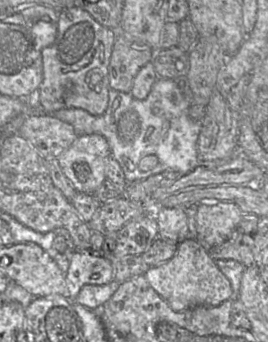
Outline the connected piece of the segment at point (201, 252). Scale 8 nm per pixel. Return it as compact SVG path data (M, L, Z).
M186 239L177 244L177 252L169 261L149 268L145 278L151 287L175 312L187 311L197 306L215 307L233 296L230 281L218 268L209 251L196 239Z

